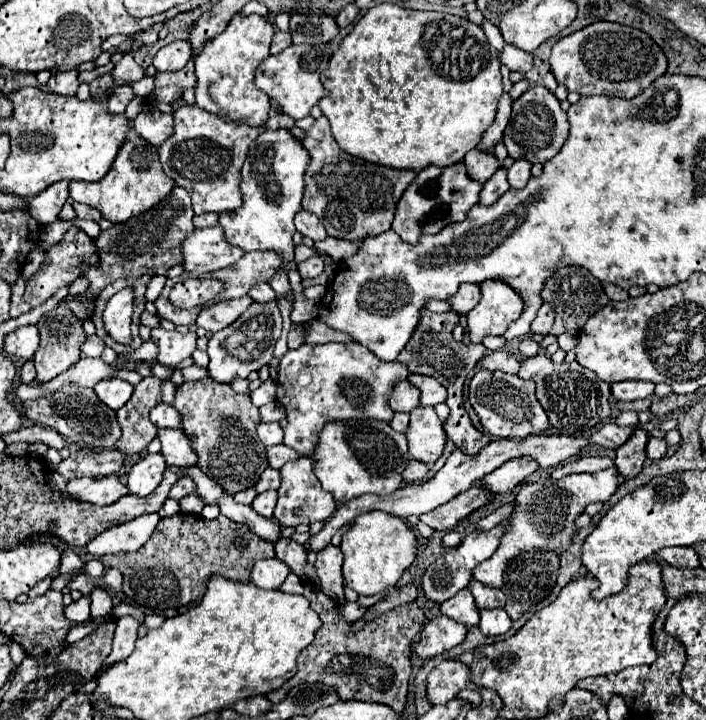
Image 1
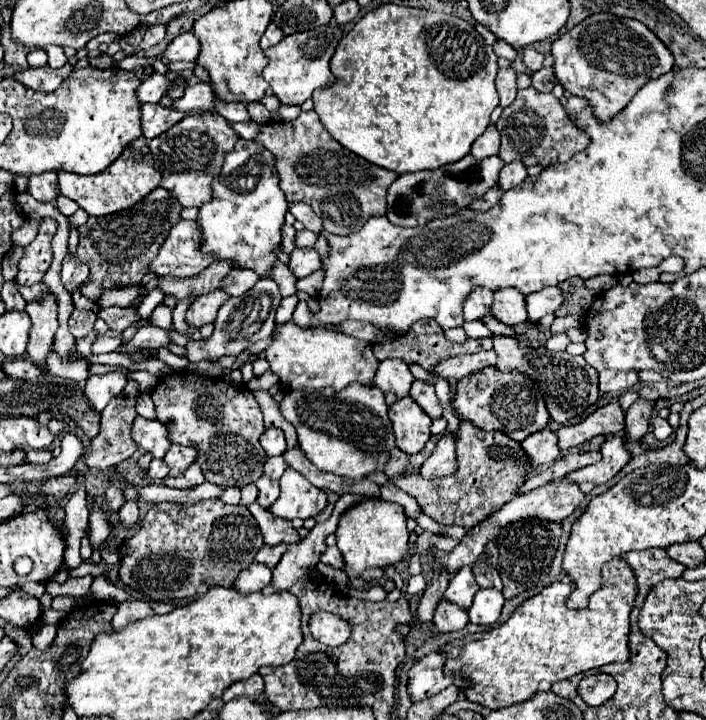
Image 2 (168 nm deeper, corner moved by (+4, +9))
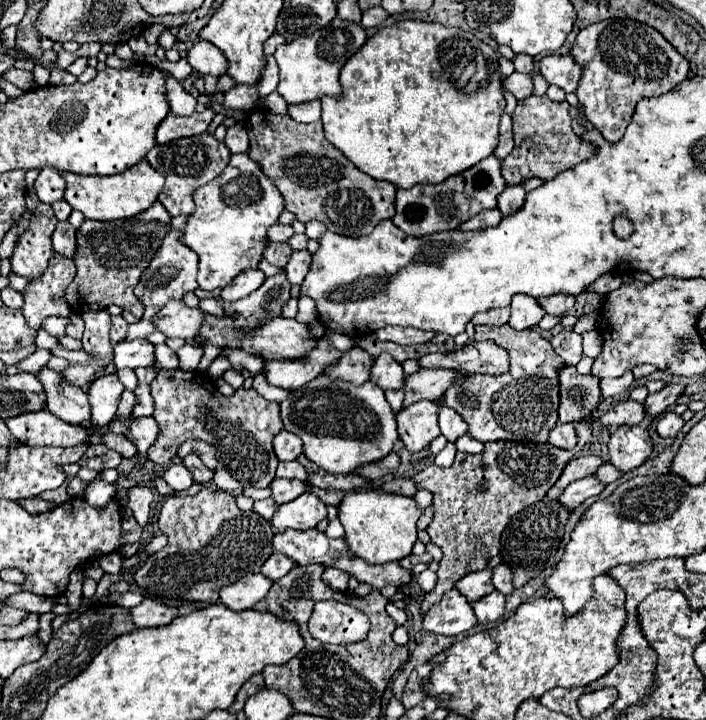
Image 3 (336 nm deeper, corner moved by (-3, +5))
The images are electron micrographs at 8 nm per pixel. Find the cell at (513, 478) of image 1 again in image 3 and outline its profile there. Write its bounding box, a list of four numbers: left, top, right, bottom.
[549,422,577,450]

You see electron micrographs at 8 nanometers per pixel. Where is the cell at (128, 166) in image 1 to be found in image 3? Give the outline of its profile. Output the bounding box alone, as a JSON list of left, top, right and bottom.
[63,158,165,220]

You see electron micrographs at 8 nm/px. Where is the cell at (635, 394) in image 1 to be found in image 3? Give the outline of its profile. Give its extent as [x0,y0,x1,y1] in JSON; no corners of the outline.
[601,372,635,398]

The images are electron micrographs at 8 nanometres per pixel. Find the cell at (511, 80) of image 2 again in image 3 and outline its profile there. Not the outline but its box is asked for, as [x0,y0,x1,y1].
[505,72,533,100]

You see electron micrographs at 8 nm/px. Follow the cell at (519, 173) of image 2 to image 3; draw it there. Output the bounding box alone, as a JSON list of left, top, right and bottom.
[497,184,525,216]

